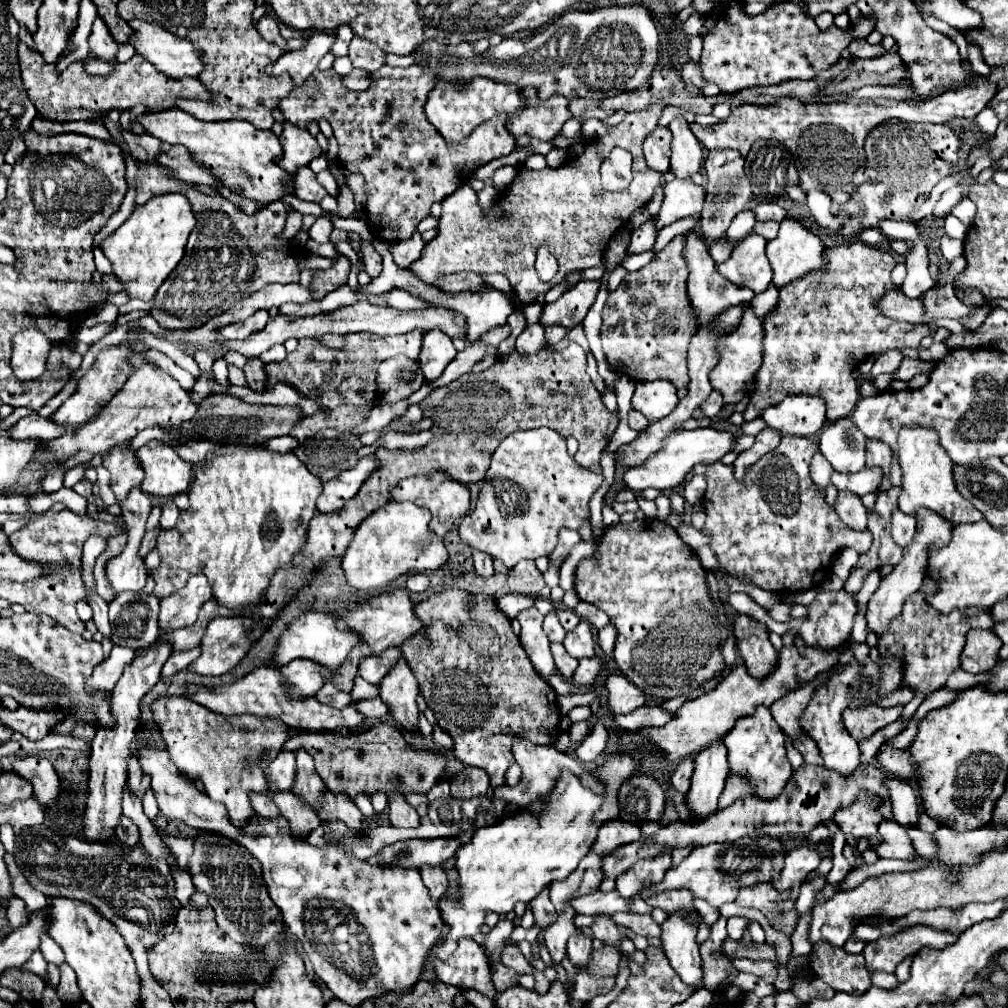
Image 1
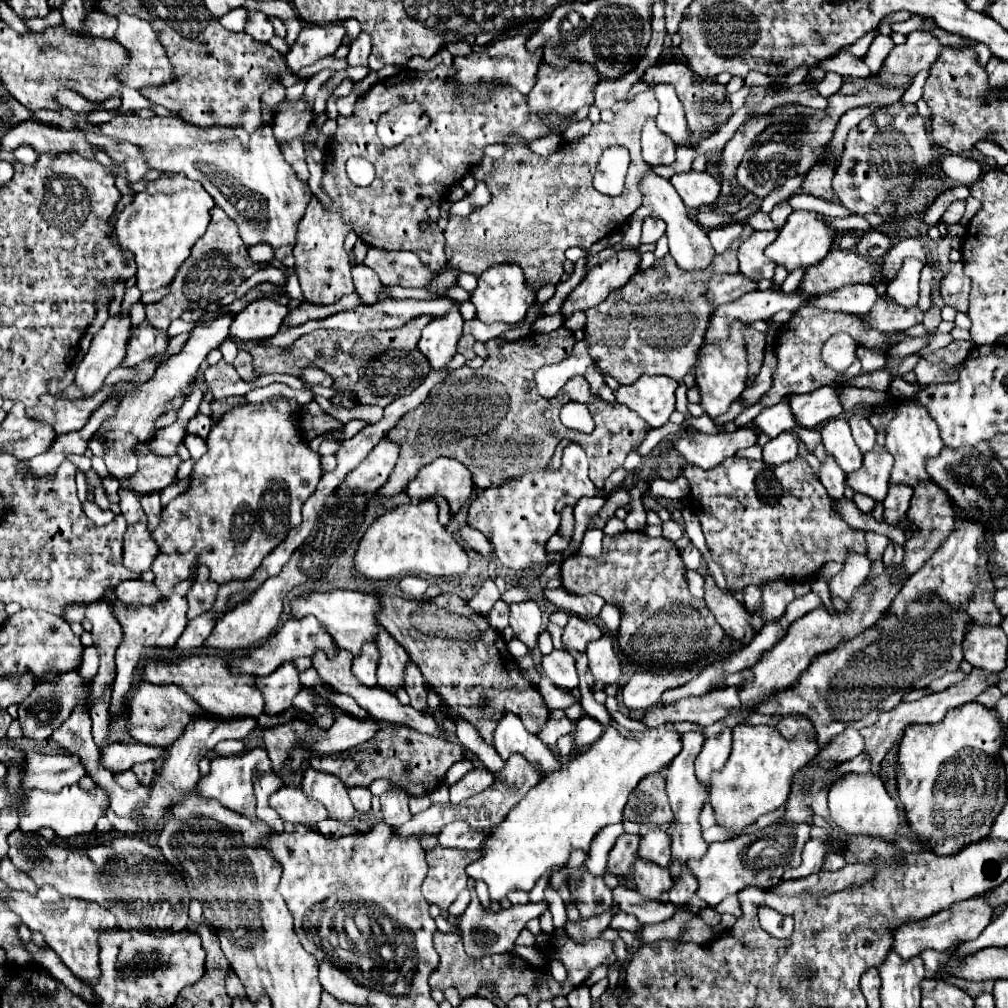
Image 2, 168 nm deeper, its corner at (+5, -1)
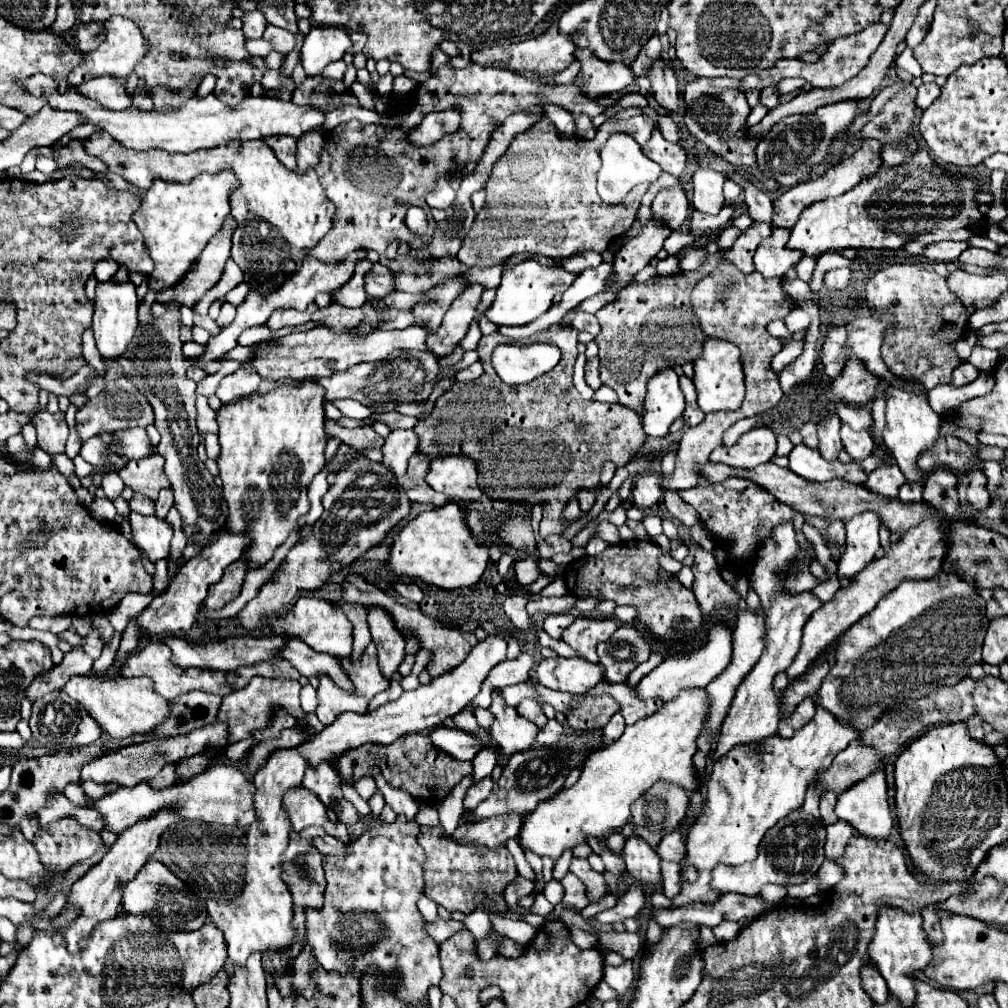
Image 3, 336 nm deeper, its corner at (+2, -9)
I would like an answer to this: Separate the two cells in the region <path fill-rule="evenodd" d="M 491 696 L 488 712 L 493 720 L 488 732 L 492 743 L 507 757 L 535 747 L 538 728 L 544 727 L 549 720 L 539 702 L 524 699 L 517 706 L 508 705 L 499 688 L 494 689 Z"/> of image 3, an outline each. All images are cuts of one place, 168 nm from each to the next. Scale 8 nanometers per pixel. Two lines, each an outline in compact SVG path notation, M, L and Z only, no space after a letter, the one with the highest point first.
M499 688L494 689L488 712L493 716L489 735L504 756L530 750L537 744L538 727L518 714L517 706L506 704Z
M533 699L522 700L517 705L517 711L522 718L529 719L529 722L534 723L538 728L544 727L549 720L544 715L539 702L533 701Z

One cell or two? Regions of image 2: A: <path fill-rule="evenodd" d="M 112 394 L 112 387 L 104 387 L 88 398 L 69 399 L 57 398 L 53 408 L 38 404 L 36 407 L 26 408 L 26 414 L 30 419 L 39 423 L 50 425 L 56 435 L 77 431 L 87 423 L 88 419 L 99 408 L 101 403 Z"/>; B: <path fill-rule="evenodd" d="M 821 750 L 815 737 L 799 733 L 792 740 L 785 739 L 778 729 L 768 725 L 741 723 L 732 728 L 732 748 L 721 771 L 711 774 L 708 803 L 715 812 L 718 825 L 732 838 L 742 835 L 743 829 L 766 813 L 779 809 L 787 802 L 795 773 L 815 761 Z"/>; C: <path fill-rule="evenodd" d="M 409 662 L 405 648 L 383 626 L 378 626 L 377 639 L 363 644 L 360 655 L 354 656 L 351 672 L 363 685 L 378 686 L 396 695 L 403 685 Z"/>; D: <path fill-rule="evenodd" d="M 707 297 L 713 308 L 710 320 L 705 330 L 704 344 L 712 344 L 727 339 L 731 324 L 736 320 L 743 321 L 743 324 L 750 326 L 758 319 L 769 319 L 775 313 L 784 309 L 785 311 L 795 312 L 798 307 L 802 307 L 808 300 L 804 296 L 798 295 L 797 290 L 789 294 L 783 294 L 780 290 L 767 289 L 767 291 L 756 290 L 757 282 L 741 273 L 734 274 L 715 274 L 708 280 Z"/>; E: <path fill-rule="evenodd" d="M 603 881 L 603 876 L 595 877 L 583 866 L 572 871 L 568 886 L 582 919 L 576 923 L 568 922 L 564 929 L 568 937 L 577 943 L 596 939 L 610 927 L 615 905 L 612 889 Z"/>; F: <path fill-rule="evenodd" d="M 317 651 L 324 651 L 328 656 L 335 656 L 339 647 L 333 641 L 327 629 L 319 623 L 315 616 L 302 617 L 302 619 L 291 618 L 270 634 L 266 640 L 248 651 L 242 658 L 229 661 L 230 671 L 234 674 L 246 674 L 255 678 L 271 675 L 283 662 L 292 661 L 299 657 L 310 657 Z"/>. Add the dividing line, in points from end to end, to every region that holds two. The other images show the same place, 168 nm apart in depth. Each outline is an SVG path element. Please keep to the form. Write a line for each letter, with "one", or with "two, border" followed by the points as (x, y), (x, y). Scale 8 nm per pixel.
A: one
B: one
C: two, border (374, 641), (374, 645), (379, 653), (375, 672), (377, 685)
D: two, border (755, 290), (747, 291), (734, 300), (719, 304), (713, 309)
E: two, border (612, 911), (604, 911), (601, 914), (591, 915), (588, 918), (582, 919)
F: one

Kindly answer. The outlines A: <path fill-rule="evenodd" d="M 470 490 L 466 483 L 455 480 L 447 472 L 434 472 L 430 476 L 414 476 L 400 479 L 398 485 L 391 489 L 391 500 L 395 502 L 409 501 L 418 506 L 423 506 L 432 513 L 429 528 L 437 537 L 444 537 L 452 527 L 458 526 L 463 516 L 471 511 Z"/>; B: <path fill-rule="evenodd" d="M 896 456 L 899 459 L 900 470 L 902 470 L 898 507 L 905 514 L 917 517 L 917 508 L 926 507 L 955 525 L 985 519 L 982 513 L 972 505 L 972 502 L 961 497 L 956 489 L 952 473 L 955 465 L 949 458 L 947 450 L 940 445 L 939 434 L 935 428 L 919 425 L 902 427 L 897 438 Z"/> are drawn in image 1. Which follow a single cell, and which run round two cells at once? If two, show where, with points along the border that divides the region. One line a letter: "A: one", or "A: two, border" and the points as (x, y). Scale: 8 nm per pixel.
A: one
B: one

